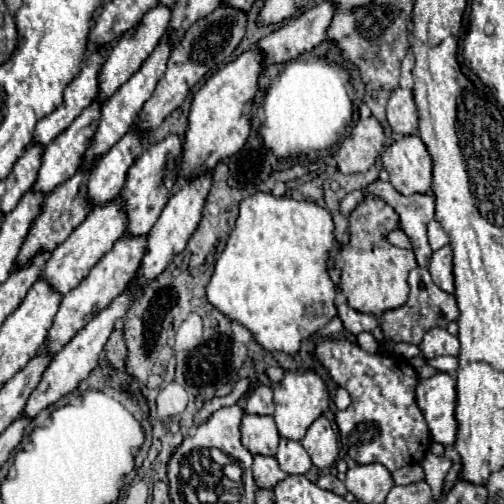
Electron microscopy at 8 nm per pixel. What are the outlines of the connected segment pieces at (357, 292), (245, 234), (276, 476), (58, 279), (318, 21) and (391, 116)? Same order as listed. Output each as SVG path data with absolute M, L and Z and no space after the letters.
M364 196L364 200L350 214L350 240L340 248L334 258L334 266L340 270L340 290L348 298L348 306L380 316L386 310L400 308L408 300L408 274L416 268L414 252L396 248L388 242L388 232L400 228L400 218L394 208L378 196Z
M264 192L244 198L240 202L236 226L230 232L226 248L216 260L214 274L206 286L208 302L230 320L244 324L244 328L252 332L254 340L262 348L294 354L304 338L308 338L334 316L338 316L334 304L336 288L326 270L328 252L334 244L332 230L334 224L328 210L314 202L294 200L288 196L276 198Z
M260 454L254 456L252 472L258 488L272 488L274 484L278 484L288 476L284 470L280 470L274 456L260 456Z
M116 198L112 204L104 208L94 208L86 216L86 220L68 236L68 240L62 242L50 254L48 262L44 264L40 272L40 280L48 282L50 288L56 290L58 294L68 294L88 276L88 272L100 262L100 258L112 250L114 242L124 234L124 228L126 228L126 220L124 220L124 212L120 206L120 198Z
M332 2L318 4L270 36L262 38L256 48L262 52L264 66L284 64L314 50L320 42L326 40L326 28L334 12L336 8Z
M396 88L386 106L388 124L398 134L416 134L418 132L418 114L412 100L412 92Z

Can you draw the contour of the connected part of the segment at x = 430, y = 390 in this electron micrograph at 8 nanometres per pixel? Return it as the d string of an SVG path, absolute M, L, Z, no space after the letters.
M436 372L420 380L416 386L416 402L426 418L432 440L442 446L452 446L458 436L456 378L448 372Z

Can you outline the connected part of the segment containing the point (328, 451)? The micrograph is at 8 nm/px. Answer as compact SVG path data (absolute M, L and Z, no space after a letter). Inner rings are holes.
M320 416L318 420L312 422L306 436L302 438L302 446L310 454L312 464L318 466L320 470L334 464L338 456L338 438L326 416Z

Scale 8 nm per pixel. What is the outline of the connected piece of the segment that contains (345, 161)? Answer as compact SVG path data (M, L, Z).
M370 116L366 120L358 120L352 132L342 140L338 150L334 152L334 160L338 162L338 170L342 174L366 172L374 166L378 154L384 148L384 130L380 122Z

